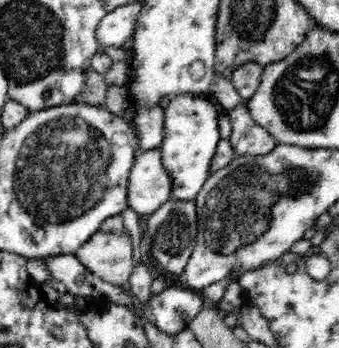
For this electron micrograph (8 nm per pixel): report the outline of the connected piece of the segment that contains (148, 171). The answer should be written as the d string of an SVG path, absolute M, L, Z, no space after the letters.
M145 150L137 156L130 169L127 184L129 207L137 214L151 215L167 200L174 200L171 194L171 178L161 161L160 151Z

